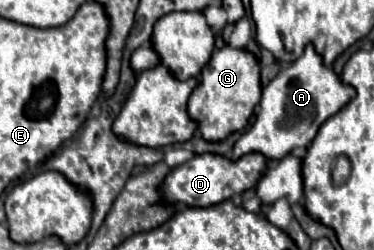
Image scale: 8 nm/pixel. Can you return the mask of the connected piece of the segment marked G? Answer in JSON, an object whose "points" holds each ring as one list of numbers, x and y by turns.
{"points":[[225,45,215,51,211,61,203,67,199,85,189,97,187,111,197,123,197,131,205,141,217,143,227,139,231,133,245,129,257,103,261,101,261,77,257,59,245,49,233,49]]}

